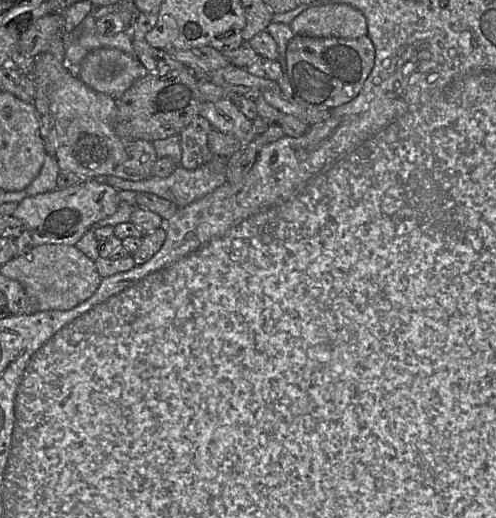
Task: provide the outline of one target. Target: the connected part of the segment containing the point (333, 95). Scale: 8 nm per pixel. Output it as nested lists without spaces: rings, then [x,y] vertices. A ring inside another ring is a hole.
[[[295,35],[286,49],[287,80],[291,99],[317,109],[332,109],[353,100],[375,64],[375,48],[364,35],[355,39]]]

